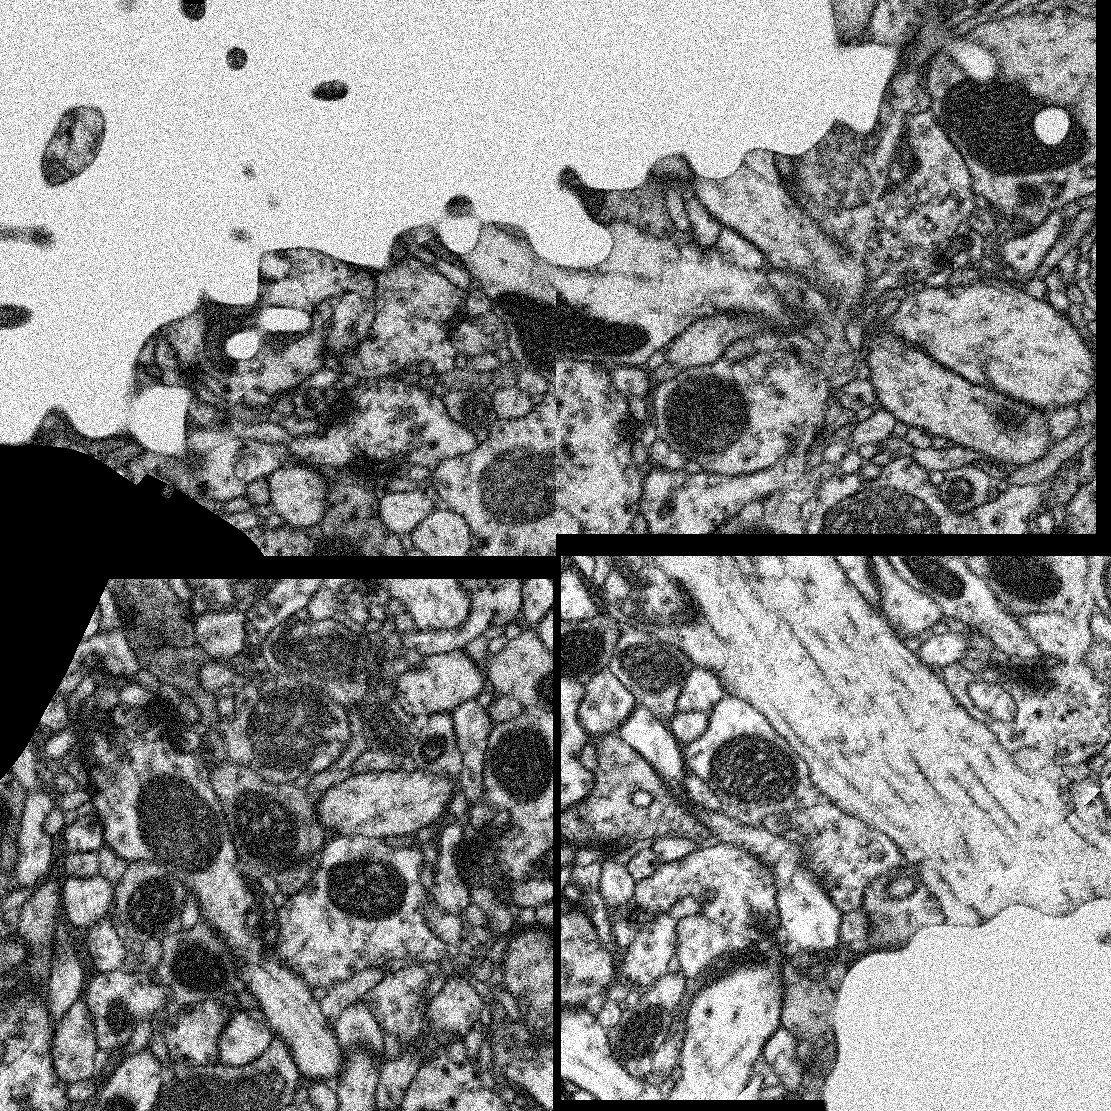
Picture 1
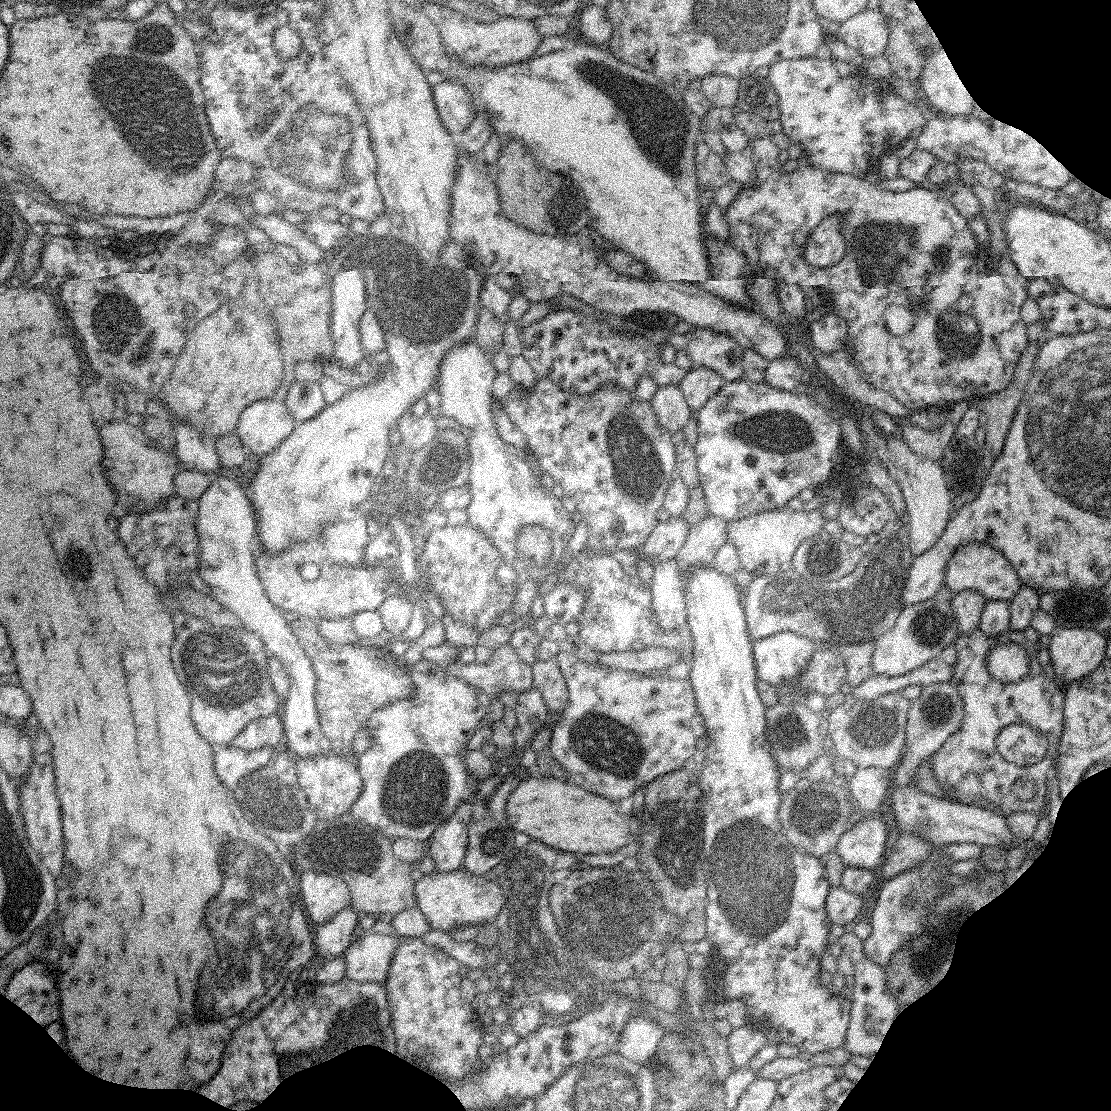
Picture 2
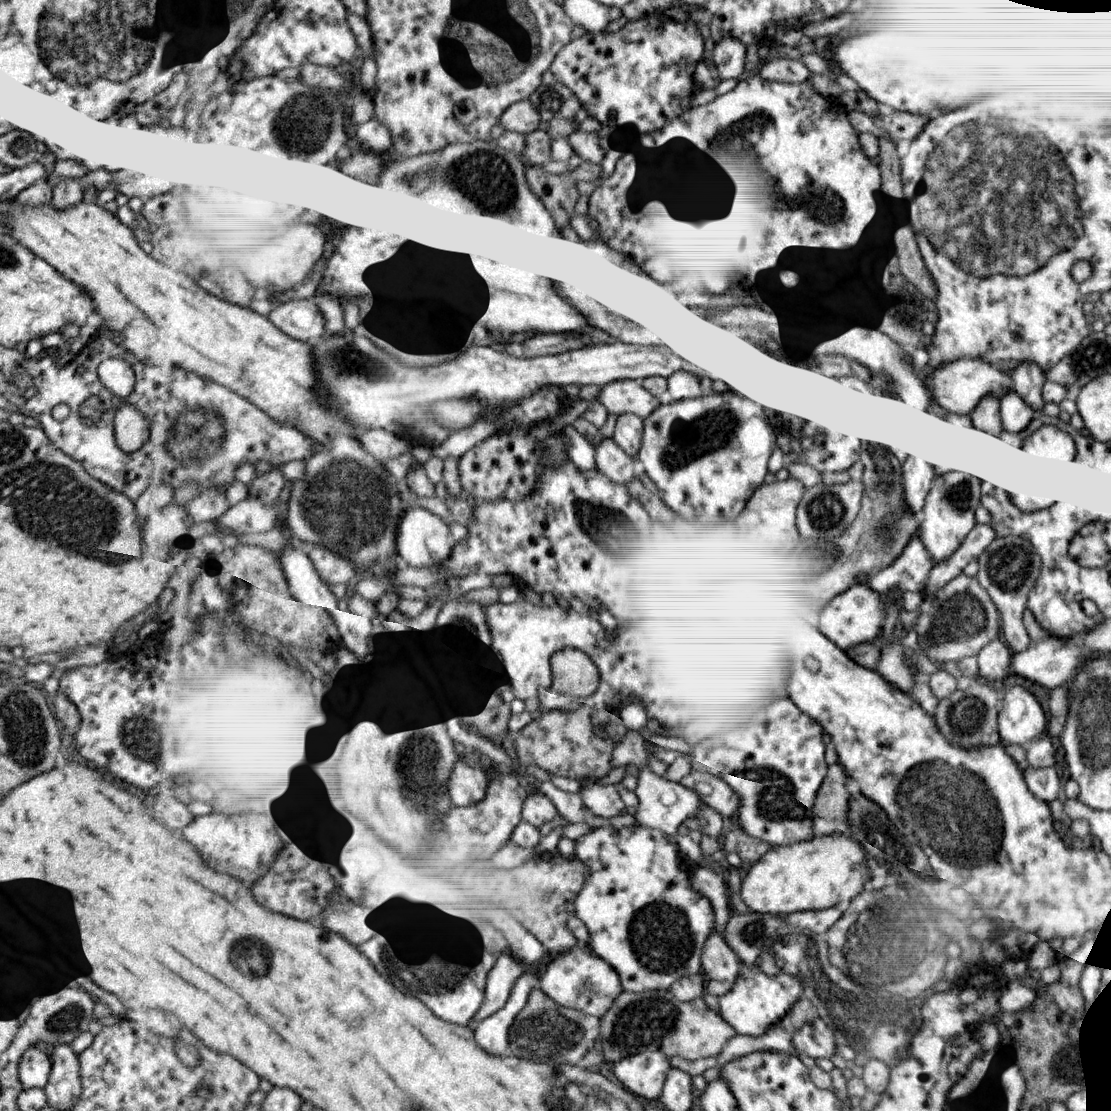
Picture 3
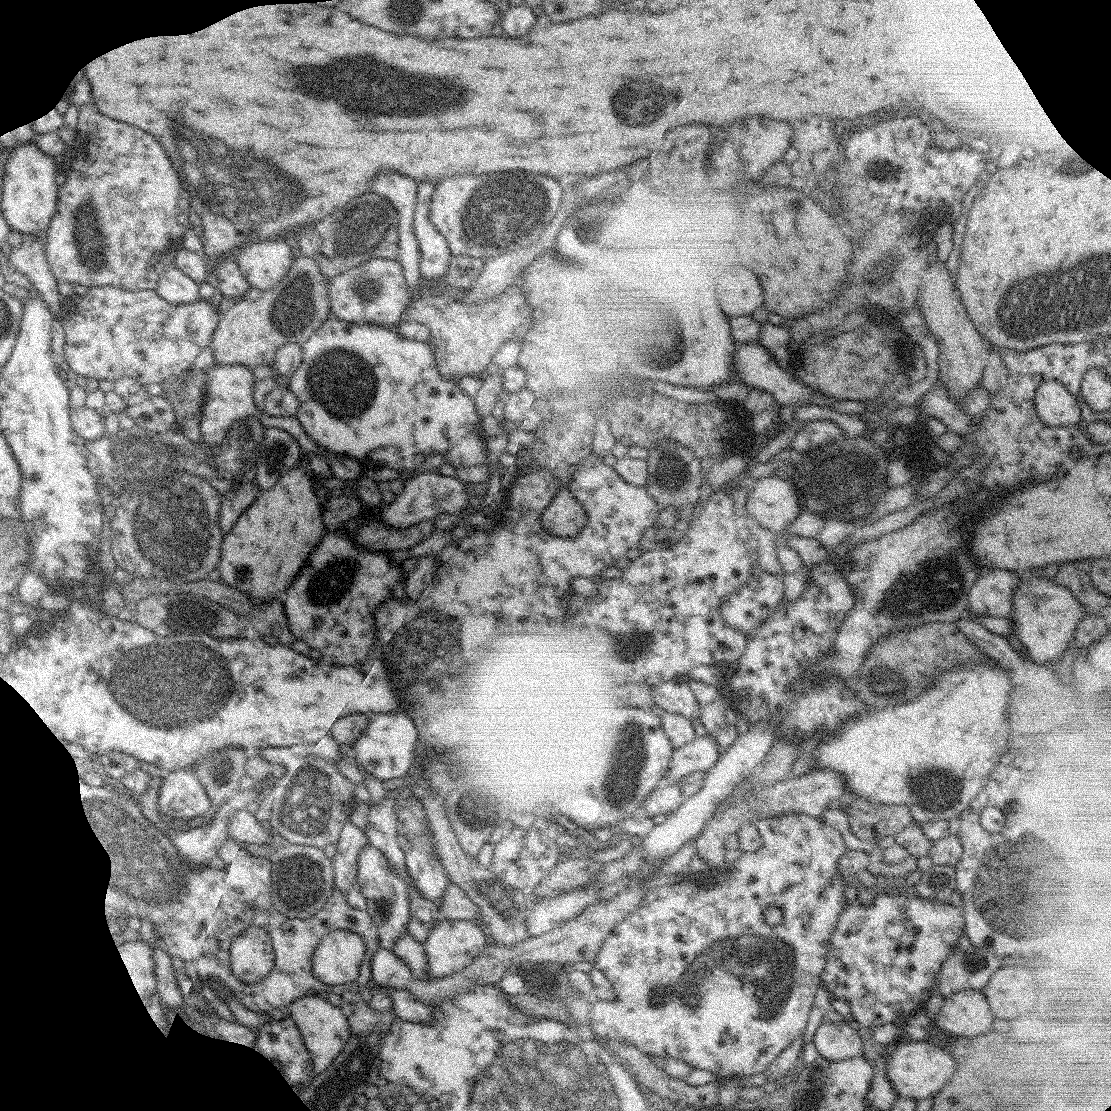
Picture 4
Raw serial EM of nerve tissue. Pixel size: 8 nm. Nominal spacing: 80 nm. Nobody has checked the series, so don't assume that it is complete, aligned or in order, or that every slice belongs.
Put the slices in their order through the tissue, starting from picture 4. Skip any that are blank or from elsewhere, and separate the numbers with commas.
4, 3, 2, 1

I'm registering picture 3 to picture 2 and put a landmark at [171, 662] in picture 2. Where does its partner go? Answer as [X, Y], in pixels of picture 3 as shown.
[382, 981]

